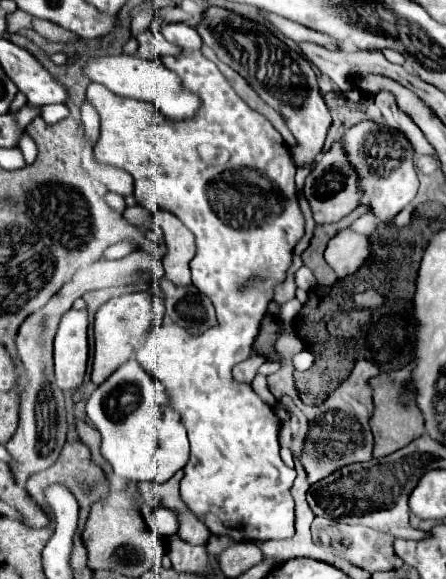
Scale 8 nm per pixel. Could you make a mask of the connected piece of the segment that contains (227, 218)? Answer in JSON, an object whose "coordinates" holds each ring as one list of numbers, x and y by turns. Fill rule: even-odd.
{"coordinates":[[200,50,168,56,168,70,178,74,182,86,194,92,202,102,192,118,170,120,162,116,152,102,116,96,106,90,106,86,94,82,86,92,86,100,100,114,100,138,94,146,94,160,104,166,126,170,134,178,134,194,140,206,148,210,160,206,176,214,194,232,198,252,190,262,192,282,215,307,216,326,204,334,192,336,182,326,168,322,154,330,134,356,162,382,162,386,166,386,166,390,170,390,174,408,182,414,188,430,190,462,180,482,182,498,188,508,212,534,222,536,232,532,232,540,236,542,290,538,294,534,294,500,290,486,296,478,296,470,288,468,280,458,280,418,250,384,232,378,232,368,252,354,274,288,284,282,292,264,294,246,304,236,304,214,298,204,294,182,296,166,280,132,234,92,216,64,206,60]]}

